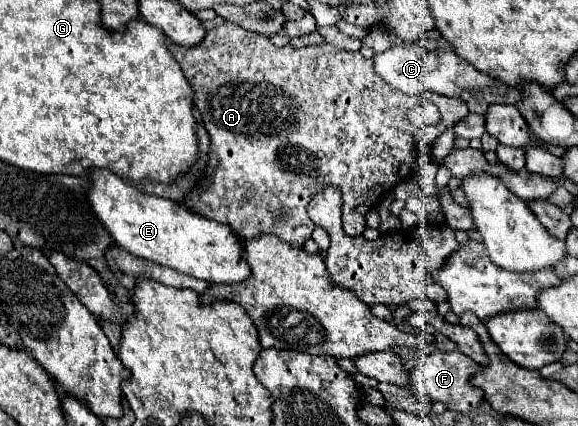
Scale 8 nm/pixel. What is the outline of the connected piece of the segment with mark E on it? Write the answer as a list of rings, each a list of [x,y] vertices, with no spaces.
[[[95,169],[89,179],[89,203],[121,249],[209,283],[231,285],[251,277],[251,269],[243,259],[243,241],[231,227],[205,219],[171,199],[141,193],[111,171]]]

